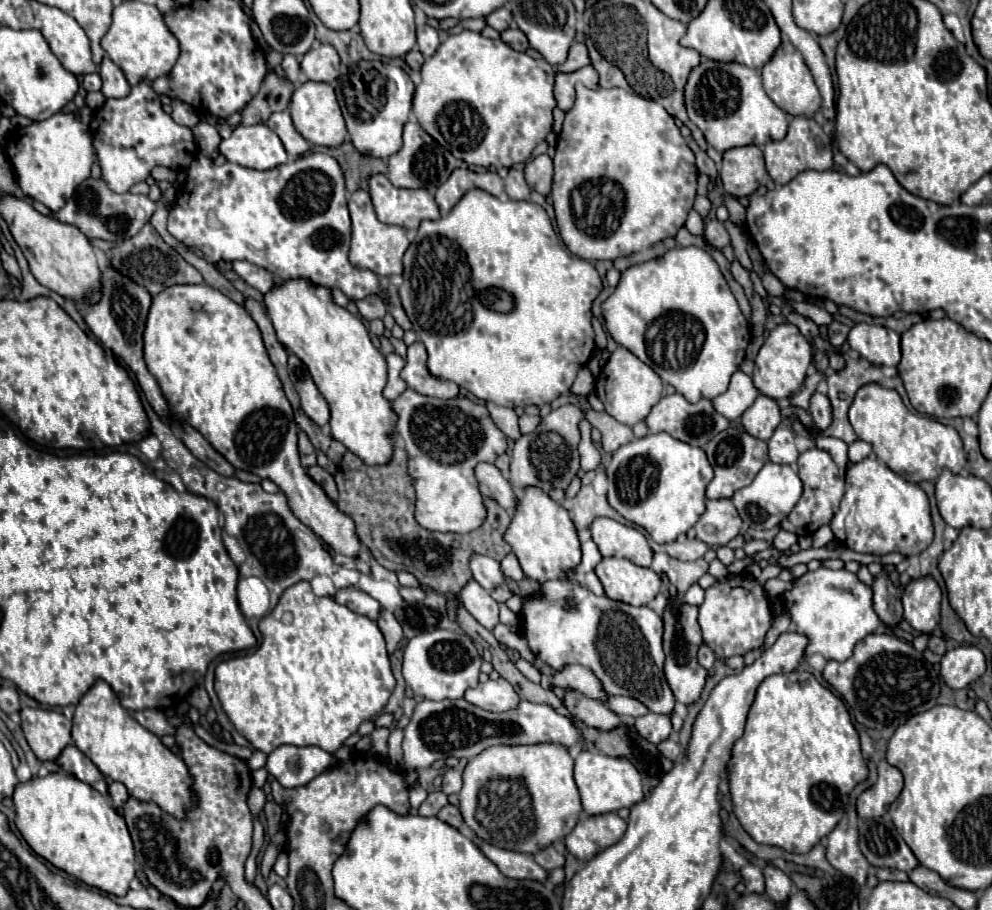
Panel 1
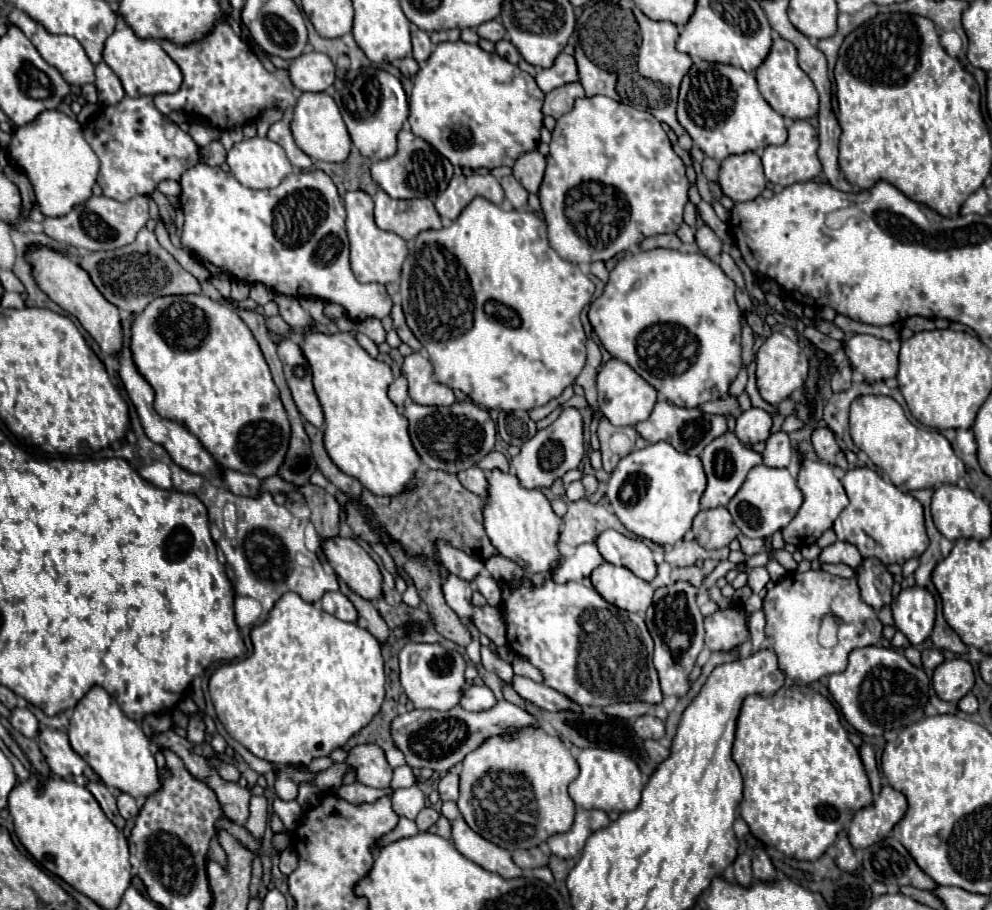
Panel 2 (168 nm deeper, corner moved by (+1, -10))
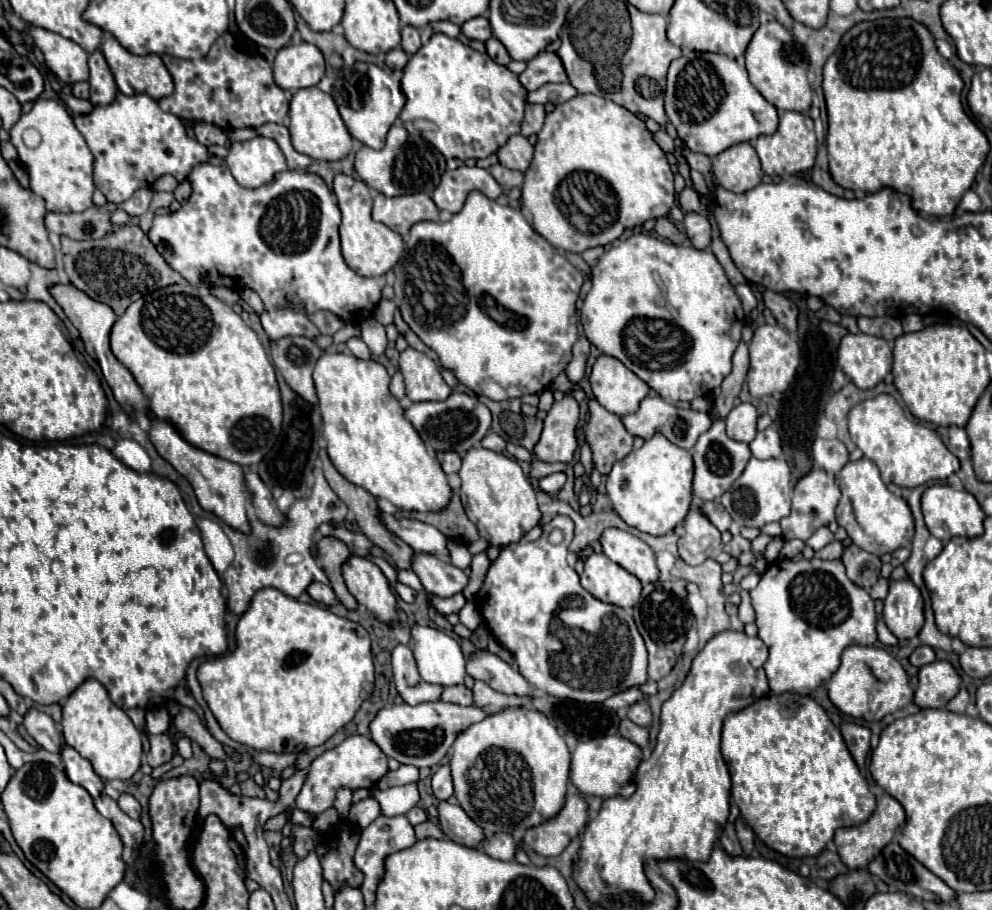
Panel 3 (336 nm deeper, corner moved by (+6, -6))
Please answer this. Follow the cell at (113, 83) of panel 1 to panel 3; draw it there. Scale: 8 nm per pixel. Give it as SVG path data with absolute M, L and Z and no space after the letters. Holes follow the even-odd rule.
M95 50L89 56L89 84L91 84L91 104L109 104L117 94L117 84L113 80L113 74L101 54L101 50Z

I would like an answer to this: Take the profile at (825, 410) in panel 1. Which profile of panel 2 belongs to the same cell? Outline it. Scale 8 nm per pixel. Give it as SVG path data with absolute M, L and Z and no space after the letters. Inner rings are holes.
M818 428L812 434L812 444L814 450L818 454L818 460L830 464L830 466L838 466L842 470L848 470L848 462L846 462L846 454L844 450L838 446L834 434L828 428Z

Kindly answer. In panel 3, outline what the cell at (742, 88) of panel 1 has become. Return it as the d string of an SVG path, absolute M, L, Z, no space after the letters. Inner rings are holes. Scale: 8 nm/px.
M683 52L681 58L671 62L665 90L665 112L669 122L677 128L679 138L689 146L689 150L707 154L711 158L735 144L753 142L757 140L757 136L773 134L777 130L777 108L769 104L757 92L757 88L753 88L747 70L723 54L711 52Z

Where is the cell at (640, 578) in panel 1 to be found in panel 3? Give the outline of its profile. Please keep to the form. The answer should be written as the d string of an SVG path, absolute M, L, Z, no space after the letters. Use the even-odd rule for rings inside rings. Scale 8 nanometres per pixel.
M591 554L585 560L585 572L581 584L601 602L609 602L621 608L633 608L641 596L641 582L629 574L623 566L611 562L605 554Z

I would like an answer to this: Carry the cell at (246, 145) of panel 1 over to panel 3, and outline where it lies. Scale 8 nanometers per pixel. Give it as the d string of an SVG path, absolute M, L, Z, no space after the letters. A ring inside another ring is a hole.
M265 136L245 142L233 142L225 158L233 178L245 188L259 188L273 180L277 172L287 170L285 156L279 146Z

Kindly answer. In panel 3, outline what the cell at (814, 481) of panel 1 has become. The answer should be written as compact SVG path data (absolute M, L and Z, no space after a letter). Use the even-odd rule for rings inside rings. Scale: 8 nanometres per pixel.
M811 468L805 476L799 478L799 482L795 484L795 492L793 492L793 506L791 506L791 514L787 518L781 520L781 528L783 540L807 540L815 530L819 530L821 526L827 526L829 522L835 520L835 506L839 502L839 486L835 484L835 478L829 476L827 472L821 472L819 468Z

